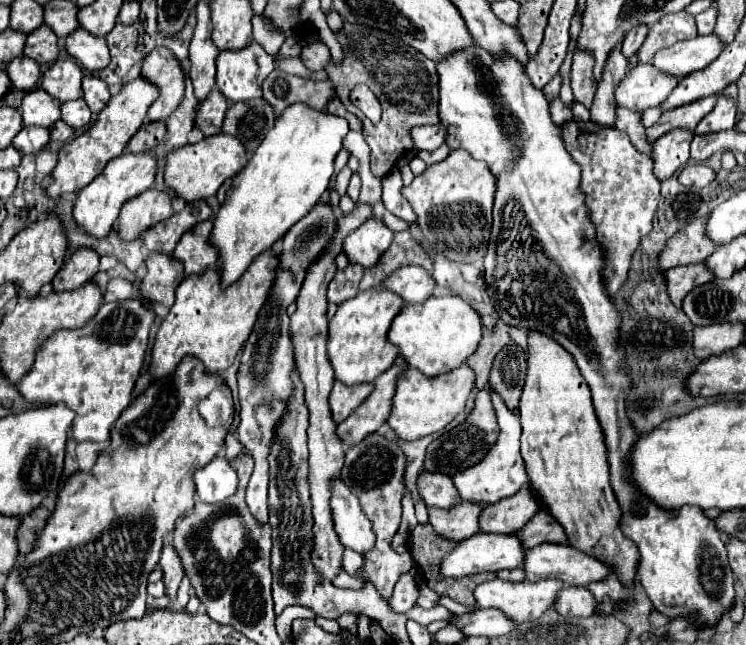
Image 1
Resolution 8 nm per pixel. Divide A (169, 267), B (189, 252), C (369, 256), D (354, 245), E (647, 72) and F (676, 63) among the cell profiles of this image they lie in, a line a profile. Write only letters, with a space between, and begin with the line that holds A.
A
B
C D
E
F

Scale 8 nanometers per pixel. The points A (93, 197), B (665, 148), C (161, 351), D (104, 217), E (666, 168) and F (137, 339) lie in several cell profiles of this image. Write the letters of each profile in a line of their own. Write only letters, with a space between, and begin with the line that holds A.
A D
B E
C
F

